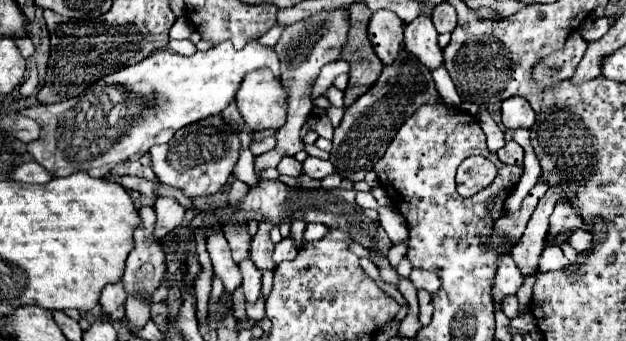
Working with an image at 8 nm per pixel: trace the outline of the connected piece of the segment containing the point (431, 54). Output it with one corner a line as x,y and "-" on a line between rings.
426,16
416,18
414,22
406,24
404,30
404,48
412,52
428,70
442,66
442,50
438,46
438,32

